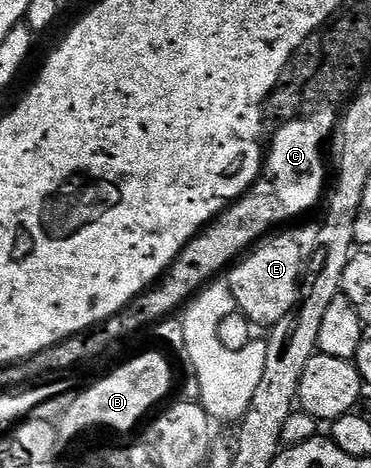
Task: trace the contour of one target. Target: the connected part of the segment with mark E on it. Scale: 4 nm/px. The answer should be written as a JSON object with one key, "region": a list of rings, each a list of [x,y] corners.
{"region":[[[270,236],[264,243],[258,244],[252,252],[242,256],[227,273],[227,284],[231,295],[235,295],[237,312],[244,315],[250,323],[257,327],[260,325],[272,327],[279,323],[279,319],[288,315],[296,307],[299,300],[299,290],[303,285],[303,257],[301,261],[300,243],[293,237],[277,236]]]}

